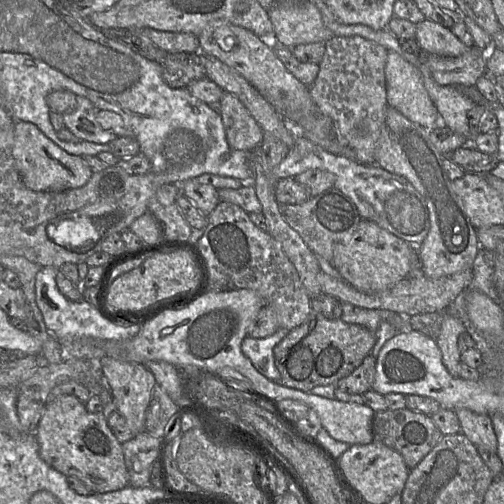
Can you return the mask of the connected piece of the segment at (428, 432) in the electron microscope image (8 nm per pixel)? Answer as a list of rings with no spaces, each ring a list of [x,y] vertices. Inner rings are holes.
[[[408,408],[375,412],[372,422],[373,441],[397,451],[407,467],[413,469],[440,441],[443,434],[431,416]]]

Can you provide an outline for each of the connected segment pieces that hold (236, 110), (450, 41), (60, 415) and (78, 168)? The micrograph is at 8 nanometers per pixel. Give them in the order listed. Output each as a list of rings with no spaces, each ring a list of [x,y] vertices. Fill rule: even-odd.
[[[225,91],[220,103],[229,145],[237,150],[250,152],[259,147],[264,133],[245,105],[236,96]]]
[[[424,19],[416,27],[415,40],[424,54],[458,57],[470,49],[449,28],[439,23]]]
[[[60,395],[47,402],[35,431],[40,457],[52,468],[65,476],[74,476],[85,482],[94,493],[106,493],[129,485],[122,444],[109,428],[104,413],[88,412],[85,404],[73,395]]]
[[[14,121],[12,156],[24,185],[35,192],[63,192],[83,187],[93,172],[81,156],[75,156],[59,148],[36,125]]]

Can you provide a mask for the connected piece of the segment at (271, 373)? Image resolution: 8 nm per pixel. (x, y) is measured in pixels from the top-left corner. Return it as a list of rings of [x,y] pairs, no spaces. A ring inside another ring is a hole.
[[[280,328],[265,338],[246,336],[241,344],[242,352],[250,359],[257,371],[274,382],[279,381],[280,373],[275,365],[273,349],[286,336],[286,330]]]

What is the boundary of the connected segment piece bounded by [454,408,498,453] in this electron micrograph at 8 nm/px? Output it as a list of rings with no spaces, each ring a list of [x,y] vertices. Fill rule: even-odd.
[[[461,408],[454,410],[461,425],[461,432],[478,448],[498,452],[498,440],[490,415]]]

